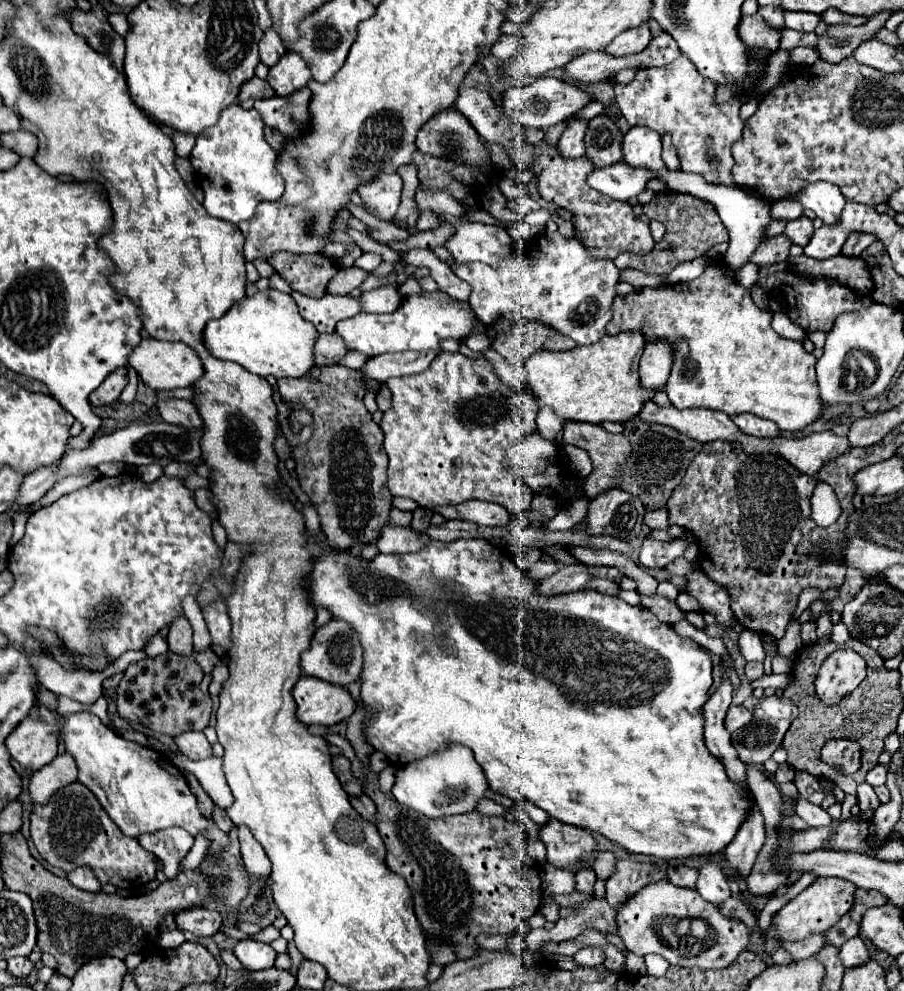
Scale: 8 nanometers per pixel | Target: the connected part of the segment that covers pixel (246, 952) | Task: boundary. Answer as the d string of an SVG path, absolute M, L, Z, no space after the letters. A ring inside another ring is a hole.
M239 940L233 952L239 958L239 962L249 970L271 968L277 958L277 952L269 944L255 942L255 940Z

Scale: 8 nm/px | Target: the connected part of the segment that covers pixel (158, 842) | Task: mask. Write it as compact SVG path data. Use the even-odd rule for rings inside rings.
M181 828L161 830L157 834L145 834L139 838L141 846L153 852L163 862L163 874L167 880L177 876L177 866L193 846L193 836L187 836Z

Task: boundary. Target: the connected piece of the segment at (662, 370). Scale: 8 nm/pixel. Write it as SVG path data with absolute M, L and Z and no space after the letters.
M655 340L645 346L639 364L641 386L645 388L663 388L673 366L673 348L669 340Z

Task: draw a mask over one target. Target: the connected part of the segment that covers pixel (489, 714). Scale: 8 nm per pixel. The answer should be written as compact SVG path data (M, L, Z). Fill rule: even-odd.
M479 538L455 540L449 544L433 540L421 552L377 554L371 562L351 556L345 550L325 550L321 558L313 560L313 572L309 574L309 594L315 608L323 606L331 610L335 618L343 618L353 624L361 636L361 646L365 652L361 698L375 712L365 724L367 736L371 746L381 750L387 756L387 762L395 768L403 768L405 764L417 760L417 756L427 756L445 744L461 742L473 750L475 760L481 764L493 792L513 800L519 800L521 796L563 824L599 832L631 854L663 860L711 856L721 852L735 838L739 826L747 820L749 810L753 808L753 800L749 800L751 794L741 784L729 780L725 766L707 750L703 740L703 706L711 696L709 690L713 684L713 662L709 652L691 638L679 636L671 624L661 622L651 610L643 606L631 606L617 596L607 596L593 590L549 598L537 596L535 582L527 578L527 574L519 570L513 560L503 556L497 546L491 546L487 540Z

